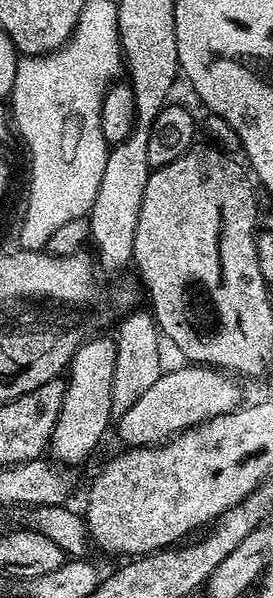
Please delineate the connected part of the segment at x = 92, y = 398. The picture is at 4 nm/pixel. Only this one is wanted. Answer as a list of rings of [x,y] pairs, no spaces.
[[[90,337],[78,347],[67,368],[62,411],[51,442],[51,455],[62,464],[81,463],[97,447],[97,442],[111,427],[112,379],[115,373],[117,344],[112,338]]]

